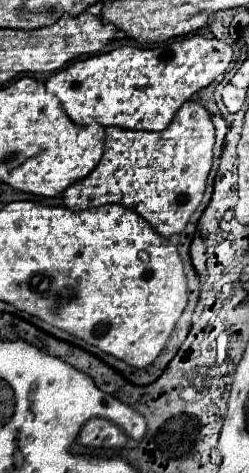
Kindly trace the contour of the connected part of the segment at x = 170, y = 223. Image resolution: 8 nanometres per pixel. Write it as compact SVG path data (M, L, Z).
M185 102L171 124L161 132L135 132L105 128L105 152L97 168L63 192L71 210L85 210L103 204L119 204L145 218L161 236L183 232L191 214L201 204L205 182L213 164L215 128L209 112L199 102Z

